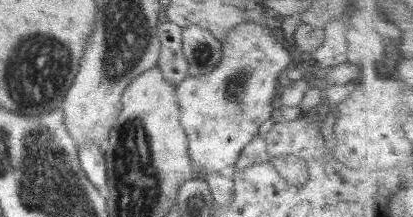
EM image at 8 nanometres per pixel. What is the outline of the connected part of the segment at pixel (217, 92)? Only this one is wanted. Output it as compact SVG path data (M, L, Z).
M242 22L228 32L223 53L215 70L199 76L188 75L176 86L181 108L179 122L187 136L188 154L200 175L221 174L232 177L234 166L245 146L258 135L261 125L272 118L272 100L280 87L277 77L295 66L293 54L283 43L280 33L260 22Z

